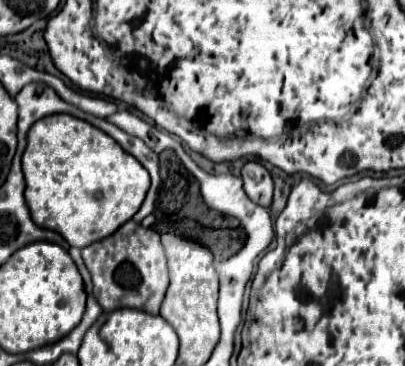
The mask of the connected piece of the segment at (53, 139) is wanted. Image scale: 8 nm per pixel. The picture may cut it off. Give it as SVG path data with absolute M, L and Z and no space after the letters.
M52 114L30 128L28 146L22 156L22 170L26 178L26 204L28 208L32 204L32 220L42 228L62 234L64 240L76 248L90 246L92 242L114 234L138 212L150 188L148 172L136 162L136 158L126 150L120 150L120 144L100 128L70 114Z

